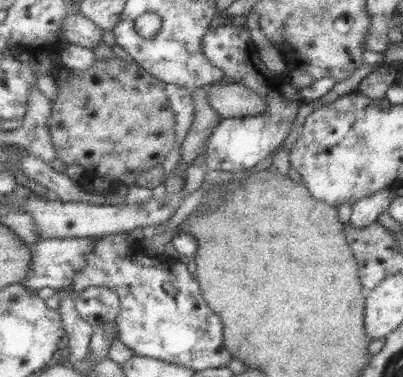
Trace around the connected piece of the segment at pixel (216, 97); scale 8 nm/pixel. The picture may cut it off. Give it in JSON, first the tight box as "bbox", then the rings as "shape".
{"bbox":[206,77,266,119],"shape":[[[221,77],[206,87],[206,101],[222,119],[225,117],[253,116],[266,109],[264,100],[239,83]]]}

